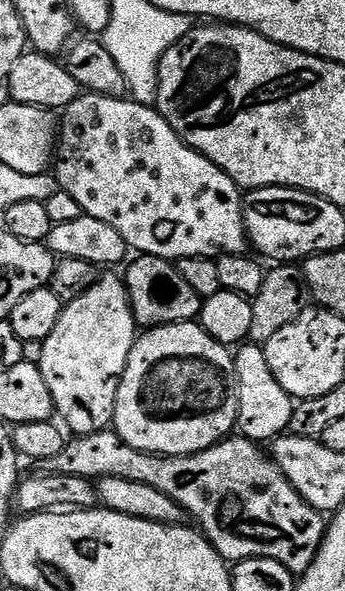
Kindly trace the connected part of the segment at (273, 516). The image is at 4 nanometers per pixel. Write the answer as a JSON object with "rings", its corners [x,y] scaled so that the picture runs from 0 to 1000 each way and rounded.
{"rings":[[[328,728],[272,731],[255,738],[217,738],[186,750],[177,768],[165,775],[122,780],[119,792],[133,802],[203,802],[209,809],[293,814],[304,809],[362,809],[374,816],[420,816],[420,822],[443,822],[443,829],[467,829],[467,836],[490,836],[501,849],[530,860],[545,875],[568,880],[600,915],[661,951],[730,948],[733,944],[780,944],[791,951],[814,951],[846,971],[875,971],[896,964],[907,944],[936,915],[951,882],[939,868],[925,866],[867,836],[814,802],[814,795],[771,763],[762,765],[748,750],[716,743],[701,734],[672,736],[635,746],[612,758],[565,765],[557,772],[452,772],[443,765],[412,765],[365,751]]]}

